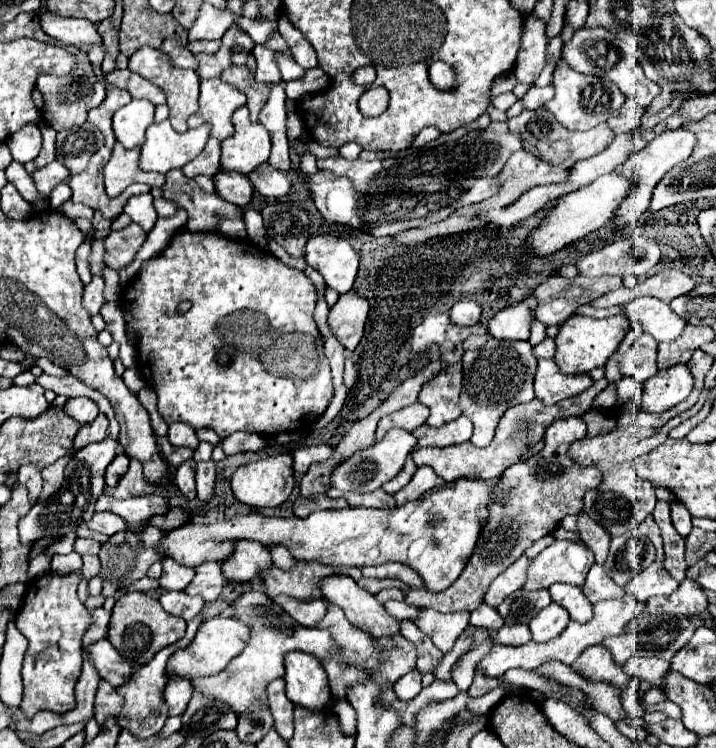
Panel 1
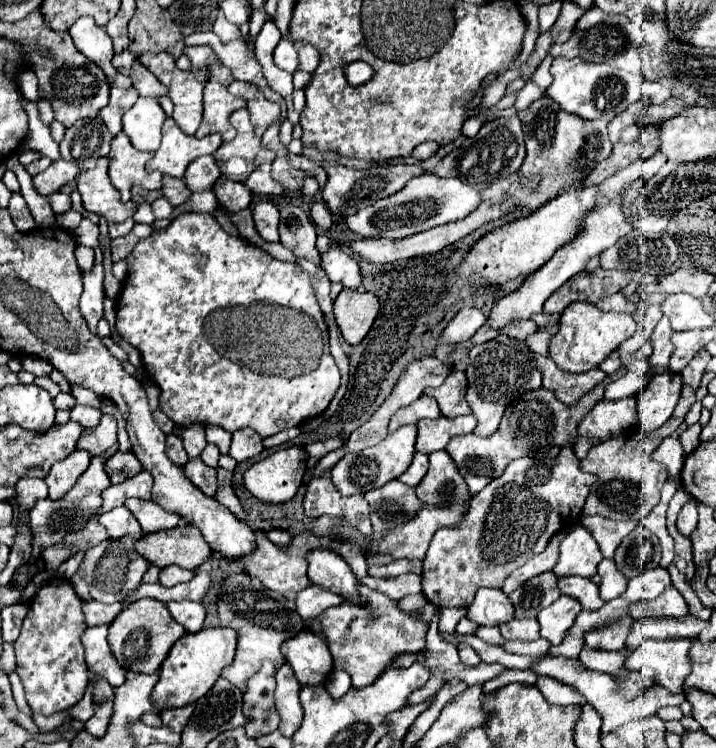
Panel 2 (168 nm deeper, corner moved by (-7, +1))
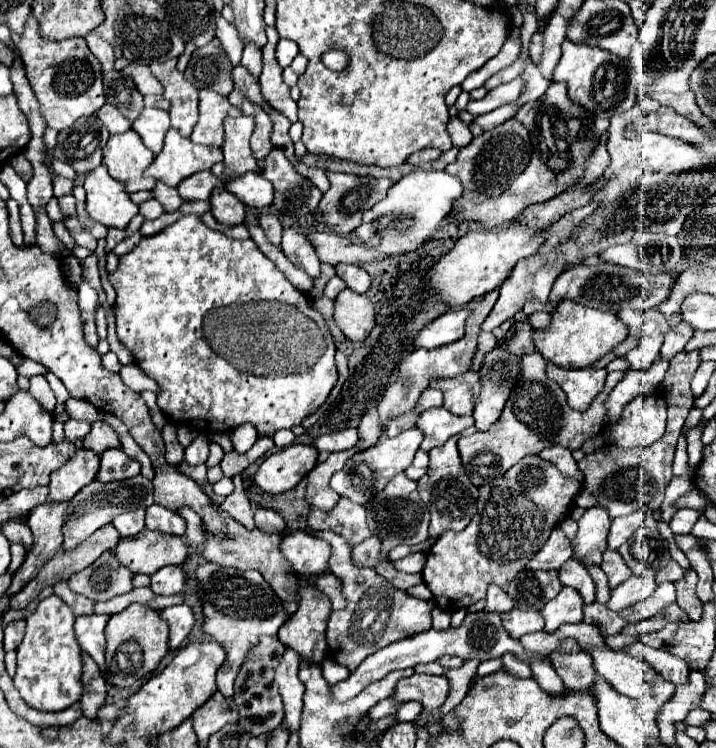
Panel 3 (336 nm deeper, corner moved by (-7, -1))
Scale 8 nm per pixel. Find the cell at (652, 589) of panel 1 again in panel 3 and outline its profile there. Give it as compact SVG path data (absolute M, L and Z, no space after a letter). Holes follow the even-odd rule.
M633 574L627 582L621 582L621 586L611 588L611 598L605 606L615 612L621 612L623 608L651 596L655 588L657 588L657 584L655 584L653 576L635 576Z

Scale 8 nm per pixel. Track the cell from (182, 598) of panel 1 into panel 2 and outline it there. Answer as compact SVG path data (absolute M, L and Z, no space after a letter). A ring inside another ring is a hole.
M167 602L167 608L187 632L201 630L205 620L205 606L201 602Z

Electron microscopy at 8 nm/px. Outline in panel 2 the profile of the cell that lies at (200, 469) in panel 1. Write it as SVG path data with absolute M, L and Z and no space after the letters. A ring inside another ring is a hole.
M217 468L217 494L215 494L215 500L223 506L227 506L239 520L245 518L245 512L233 492L233 486L231 486L231 472L229 470L223 470L223 468Z

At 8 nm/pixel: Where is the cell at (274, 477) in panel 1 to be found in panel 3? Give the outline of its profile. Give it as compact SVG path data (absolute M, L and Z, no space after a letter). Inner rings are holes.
M291 444L279 452L269 454L255 474L255 482L261 490L281 494L295 488L301 478L317 464L319 452L315 446Z

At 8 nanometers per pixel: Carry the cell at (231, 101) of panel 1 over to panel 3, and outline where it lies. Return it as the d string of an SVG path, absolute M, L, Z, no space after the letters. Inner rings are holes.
M203 88L199 92L199 120L195 124L191 140L197 144L221 148L225 142L223 120L227 116L241 116L241 110L231 106L229 100L215 90Z

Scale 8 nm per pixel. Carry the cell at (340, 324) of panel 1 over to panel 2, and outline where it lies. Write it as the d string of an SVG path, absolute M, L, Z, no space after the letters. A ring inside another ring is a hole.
M343 288L335 300L335 322L345 342L351 346L359 344L367 336L377 312L379 300L375 294Z

